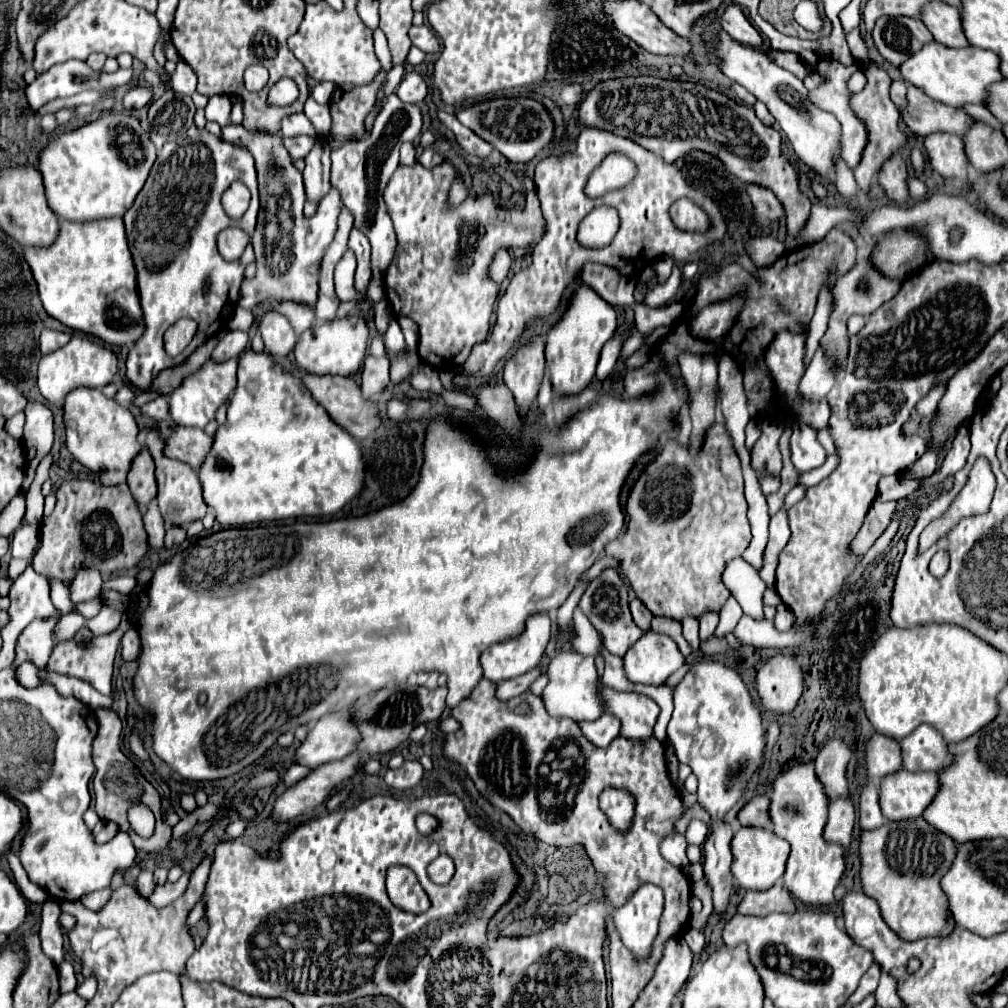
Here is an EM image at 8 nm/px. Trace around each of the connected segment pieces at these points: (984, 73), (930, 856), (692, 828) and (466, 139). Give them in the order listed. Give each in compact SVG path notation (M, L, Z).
M928 42L916 54L910 54L908 60L900 64L900 74L906 84L922 88L932 100L944 102L948 106L964 104L982 104L986 98L986 86L1002 80L998 70L998 56L990 50L966 46L966 48L946 48L938 42Z
M924 818L886 822L876 830L864 830L860 834L858 852L862 890L878 902L884 922L902 940L946 936L952 930L954 920L950 918L948 902L940 888L940 878L948 872L956 854L950 836L930 826Z
M692 820L688 824L684 836L686 836L688 844L698 844L700 846L706 840L706 836L708 836L708 826L702 820Z
M438 112L440 120L444 120L448 124L448 128L456 135L456 140L464 152L468 152L470 156L478 156L478 158L486 158L492 152L492 146L484 140L480 140L472 130L466 128L456 118L455 114L448 112Z

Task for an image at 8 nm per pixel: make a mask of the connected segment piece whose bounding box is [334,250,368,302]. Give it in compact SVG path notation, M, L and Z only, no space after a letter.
M346 250L344 256L340 258L340 262L336 266L336 274L334 274L336 294L338 294L340 302L350 302L350 300L366 302L368 300L366 294L358 292L354 288L354 270L356 270L356 256L352 250Z

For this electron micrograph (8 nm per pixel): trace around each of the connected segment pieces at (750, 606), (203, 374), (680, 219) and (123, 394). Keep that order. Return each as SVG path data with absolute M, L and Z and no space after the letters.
M738 556L736 560L732 558L732 562L728 562L728 566L724 568L722 582L724 586L728 586L730 596L740 604L744 614L752 618L764 616L762 594L767 586L750 562L746 562L742 556Z
M210 358L206 364L202 364L200 370L186 376L180 382L180 386L168 394L168 406L170 406L172 420L182 426L204 428L216 416L216 410L224 402L224 398L234 390L236 368L238 368L238 358L230 358L228 362L212 362Z
M680 198L678 202L674 202L670 206L670 218L672 218L673 224L676 224L676 228L680 228L680 230L702 230L704 232L710 226L704 210L700 210L688 198Z
M122 386L120 390L118 390L118 394L114 396L114 400L118 402L118 404L122 404L122 406L128 406L134 398L136 398L136 388L132 388L132 386Z

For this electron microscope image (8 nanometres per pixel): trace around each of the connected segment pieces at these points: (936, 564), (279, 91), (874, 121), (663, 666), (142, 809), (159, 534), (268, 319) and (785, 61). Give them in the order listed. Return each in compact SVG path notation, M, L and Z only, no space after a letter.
M938 552L932 562L930 562L930 572L934 576L944 576L948 570L948 554L946 552Z
M280 80L270 90L270 102L276 106L292 104L294 98L298 98L298 88L296 88L296 84L292 84L292 80Z
M864 64L862 72L866 76L866 86L864 86L862 92L852 94L850 102L852 102L854 114L864 122L864 126L868 126L868 146L864 148L862 160L854 168L856 182L866 192L870 188L876 172L880 170L880 166L888 160L888 156L892 156L894 152L900 150L900 146L906 142L906 136L898 128L898 108L888 96L888 88L890 88L890 82L892 82L890 76L884 70L876 68L874 64Z
M648 630L624 654L624 672L630 682L660 686L684 664L684 656L676 642L666 634Z
M138 804L132 806L132 810L128 810L128 822L134 828L136 834L140 834L142 838L150 838L155 830L155 817L146 806Z
M156 500L148 504L148 510L144 514L144 524L146 524L148 538L150 538L150 546L156 550L162 550L164 548L164 522L162 522Z
M268 312L260 318L258 332L264 340L264 352L274 358L284 358L296 344L296 336L288 320L278 312Z
M772 50L772 52L768 54L768 58L772 58L778 66L790 70L790 72L792 72L794 76L798 76L800 80L808 74L808 64L806 64L800 56L796 56L796 54L788 54L788 52L776 52L776 50Z

